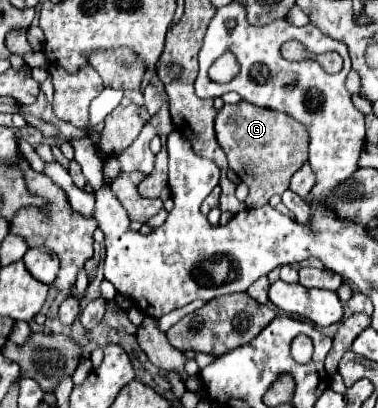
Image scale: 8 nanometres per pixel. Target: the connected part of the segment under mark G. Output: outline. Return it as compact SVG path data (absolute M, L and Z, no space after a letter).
M250 102L224 104L216 116L216 138L228 156L230 168L248 186L248 208L268 204L270 196L282 194L292 174L308 160L308 134L306 128L284 112L258 108Z

